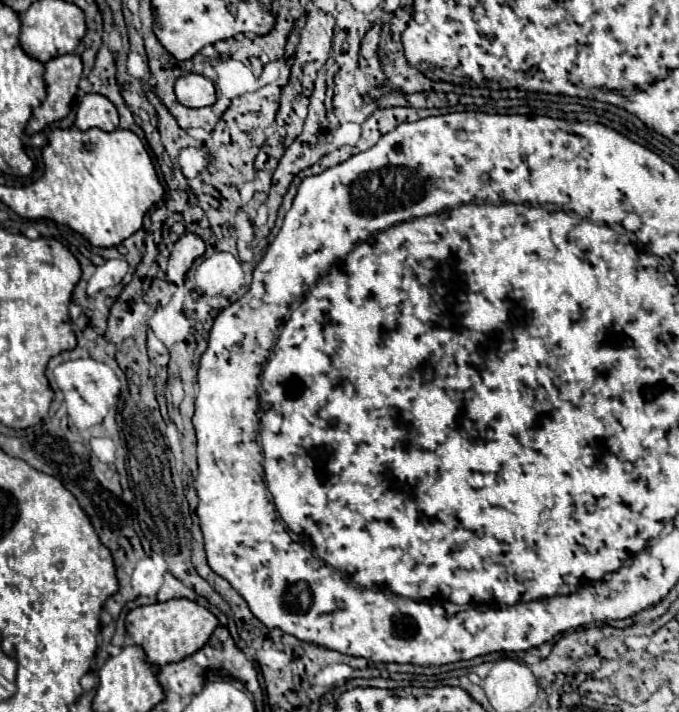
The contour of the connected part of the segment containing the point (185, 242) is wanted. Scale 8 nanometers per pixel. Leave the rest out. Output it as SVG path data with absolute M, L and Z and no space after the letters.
M184 233L176 243L170 253L168 261L168 281L182 285L186 271L192 267L192 263L204 255L204 241L194 235L194 233Z

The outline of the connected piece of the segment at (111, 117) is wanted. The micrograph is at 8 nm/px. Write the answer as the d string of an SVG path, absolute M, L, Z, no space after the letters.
M88 93L78 103L76 127L80 131L88 131L92 127L98 127L102 131L114 131L118 127L118 111L104 95Z

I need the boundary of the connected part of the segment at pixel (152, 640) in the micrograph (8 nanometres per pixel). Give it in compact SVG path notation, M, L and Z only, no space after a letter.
M172 599L166 603L136 607L126 615L128 635L138 647L144 649L146 661L158 667L174 661L182 661L192 653L196 653L198 649L202 649L208 643L216 625L218 625L218 619L208 609L188 599Z

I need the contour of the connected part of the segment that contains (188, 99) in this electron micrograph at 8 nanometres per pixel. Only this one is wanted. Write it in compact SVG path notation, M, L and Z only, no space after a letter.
M190 73L176 81L176 97L186 107L208 107L216 101L214 83L204 75Z

